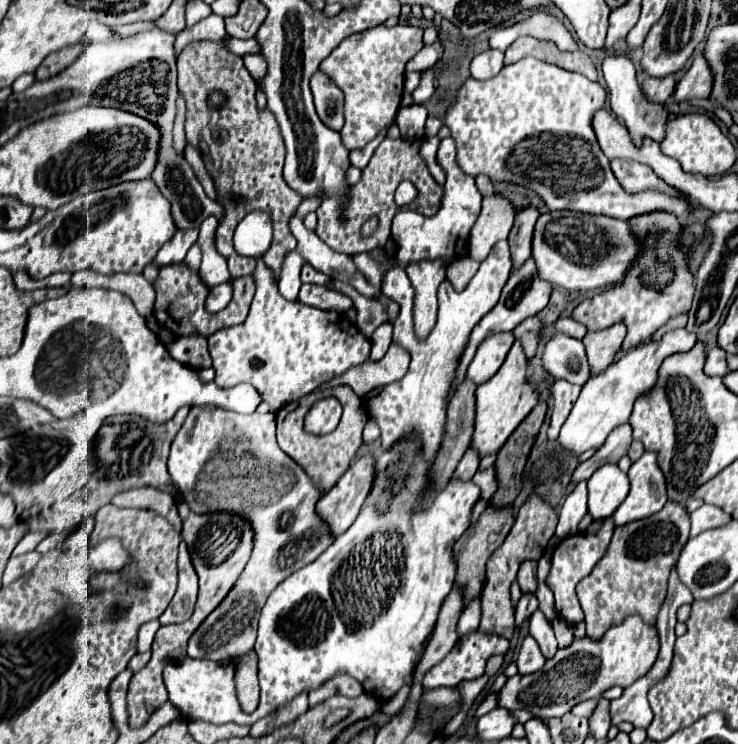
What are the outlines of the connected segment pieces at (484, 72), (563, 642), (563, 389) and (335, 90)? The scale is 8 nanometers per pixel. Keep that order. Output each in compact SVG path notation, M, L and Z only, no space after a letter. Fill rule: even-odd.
M487 49L471 61L471 75L477 79L489 79L501 71L501 65L505 65L503 53L495 49Z
M561 617L553 619L553 629L555 629L555 637L559 641L559 647L567 647L573 641L573 629L569 625L565 625L565 621L561 621Z
M557 379L557 381L551 385L553 413L551 413L551 423L549 423L549 429L547 429L547 439L549 439L549 441L555 441L555 439L557 439L561 425L565 423L565 419L567 419L571 407L573 407L573 403L575 403L577 397L579 397L579 391L581 391L579 385L573 385L573 383L561 381L561 379Z
M321 71L311 77L311 91L315 99L315 109L321 121L339 131L343 127L343 93L341 89Z

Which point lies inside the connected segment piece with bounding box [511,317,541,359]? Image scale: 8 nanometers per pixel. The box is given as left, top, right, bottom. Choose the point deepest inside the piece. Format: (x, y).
(527, 332)

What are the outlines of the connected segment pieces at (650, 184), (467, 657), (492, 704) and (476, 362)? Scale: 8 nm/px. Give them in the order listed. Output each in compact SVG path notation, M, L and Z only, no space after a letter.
M617 159L611 163L611 169L627 193L641 193L647 189L655 189L659 193L669 193L669 197L683 197L685 199L685 193L677 193L671 185L665 185L657 177L657 173L653 173L653 169L649 169L647 165Z
M473 631L461 637L459 645L425 675L423 687L457 687L461 679L477 679L485 673L485 663L491 655L505 655L507 651L509 641L505 637Z
M498 692L493 693L485 697L483 702L478 707L474 717L476 721L482 717L483 715L487 714L489 711L497 707L498 704Z
M497 333L497 335L487 337L479 345L479 349L467 369L467 379L471 379L475 385L489 381L503 365L513 341L515 339L511 333Z

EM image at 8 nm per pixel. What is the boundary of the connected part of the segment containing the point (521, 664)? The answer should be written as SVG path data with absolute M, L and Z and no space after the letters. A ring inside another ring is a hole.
M527 635L521 643L521 651L519 651L519 657L517 657L519 673L521 675L535 673L543 667L543 663L545 663L545 657L541 657L541 649L537 649L537 641L533 641L533 637Z

